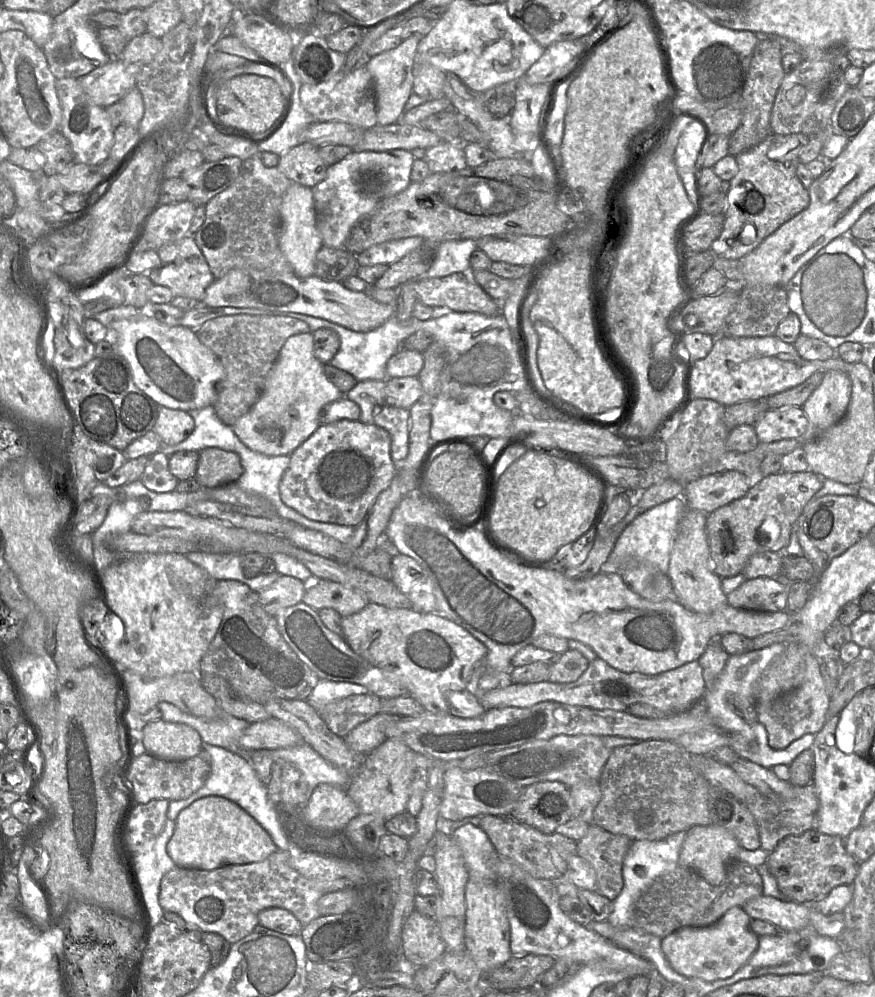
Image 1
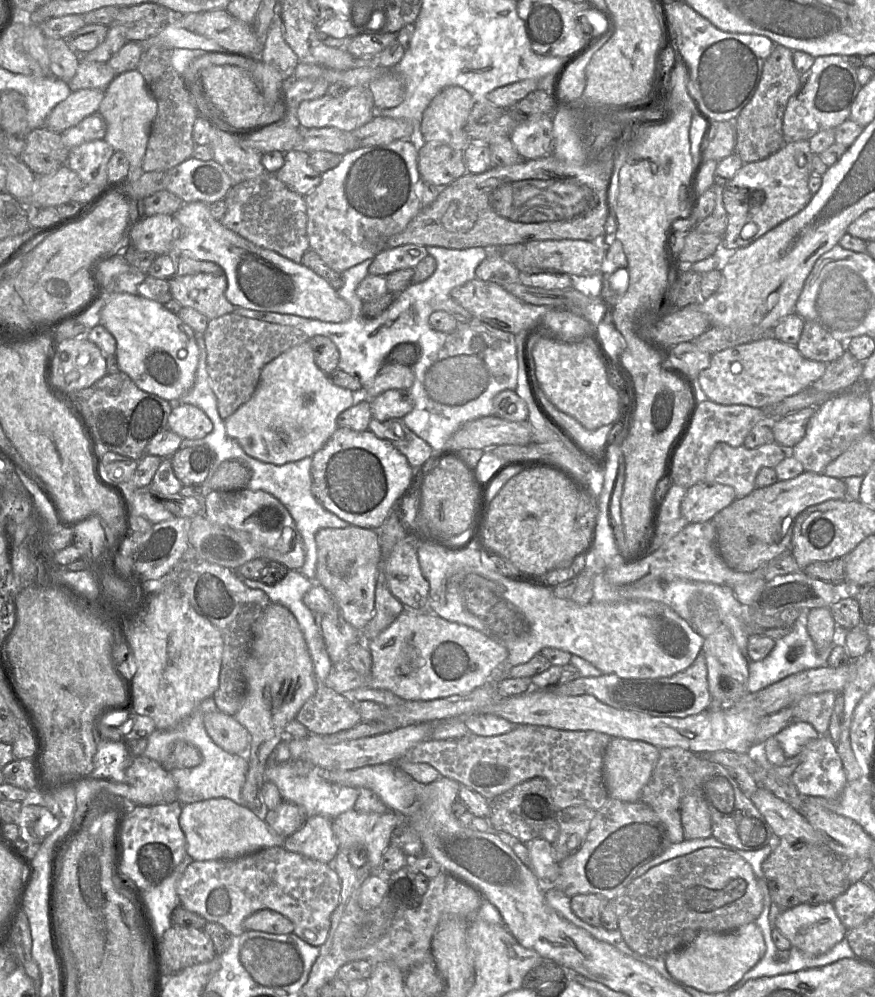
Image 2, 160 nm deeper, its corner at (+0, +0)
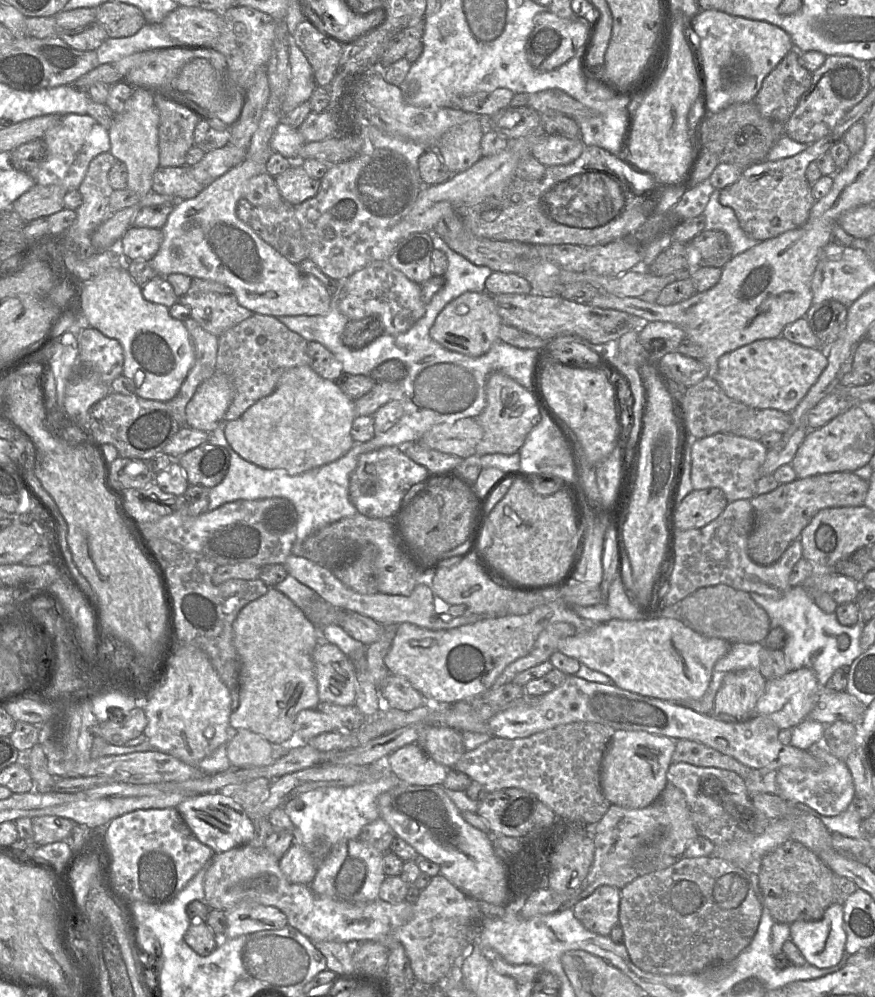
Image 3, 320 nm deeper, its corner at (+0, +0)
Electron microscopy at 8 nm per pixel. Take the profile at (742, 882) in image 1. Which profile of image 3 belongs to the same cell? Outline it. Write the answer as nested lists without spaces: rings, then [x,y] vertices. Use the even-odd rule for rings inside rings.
[[[717,857],[683,858],[673,865],[642,875],[620,890],[619,921],[623,944],[633,964],[661,975],[698,975],[716,964],[734,961],[751,943],[762,914],[750,876]]]

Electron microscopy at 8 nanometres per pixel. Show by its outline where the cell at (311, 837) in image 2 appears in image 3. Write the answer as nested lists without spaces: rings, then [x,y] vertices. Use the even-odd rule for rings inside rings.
[[[292,844],[279,860],[279,866],[285,878],[295,884],[310,885],[318,870],[314,859],[301,844]]]

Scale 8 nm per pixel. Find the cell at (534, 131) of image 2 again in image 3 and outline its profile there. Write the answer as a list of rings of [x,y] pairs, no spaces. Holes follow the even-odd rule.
[[[542,134],[532,147],[532,155],[544,166],[566,165],[575,161],[585,145],[581,140]]]

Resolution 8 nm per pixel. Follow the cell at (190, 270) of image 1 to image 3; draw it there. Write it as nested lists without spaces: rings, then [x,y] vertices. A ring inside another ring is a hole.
[[[210,292],[197,297],[185,294],[178,302],[190,309],[190,317],[204,330],[217,337],[254,314],[239,305],[233,293]]]

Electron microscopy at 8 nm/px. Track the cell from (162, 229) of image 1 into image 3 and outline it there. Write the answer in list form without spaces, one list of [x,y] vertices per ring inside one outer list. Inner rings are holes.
[[[131,226],[118,244],[118,251],[125,261],[150,261],[158,252],[163,241],[162,229]]]

